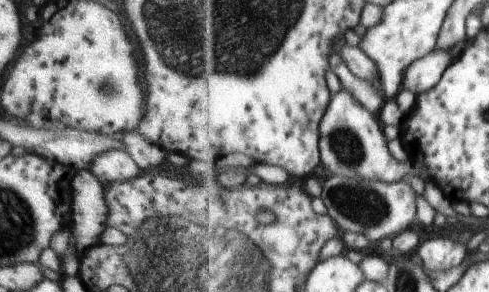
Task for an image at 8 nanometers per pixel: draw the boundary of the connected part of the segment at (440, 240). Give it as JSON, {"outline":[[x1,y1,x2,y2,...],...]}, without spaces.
{"outline":[[446,236,426,239,418,244,414,252,419,255,427,270,438,272,456,269,469,254,464,242]]}

